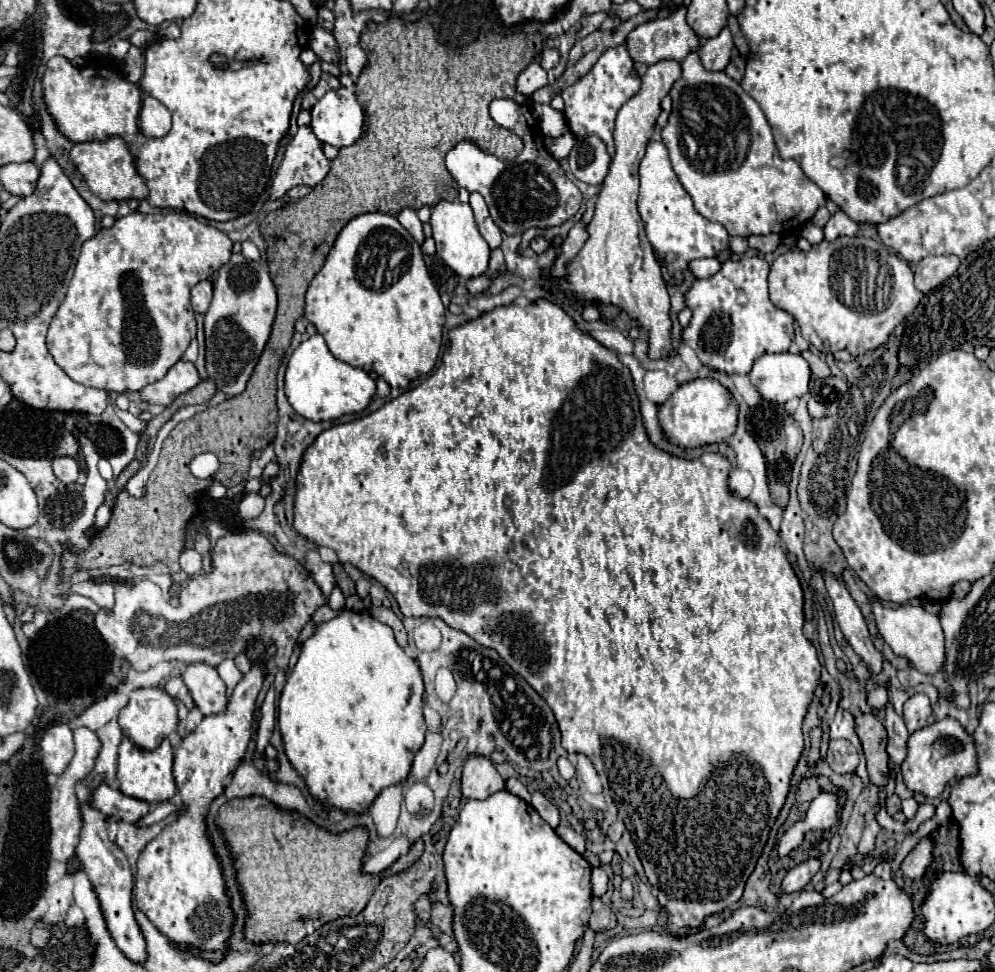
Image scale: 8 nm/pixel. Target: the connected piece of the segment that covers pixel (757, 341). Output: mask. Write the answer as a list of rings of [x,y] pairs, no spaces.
[[[751,256],[741,260],[727,260],[721,264],[721,270],[709,278],[695,278],[691,288],[685,292],[685,304],[693,310],[693,318],[687,328],[683,328],[681,338],[685,344],[689,344],[697,358],[715,370],[723,370],[727,374],[747,374],[751,372],[757,358],[771,352],[787,352],[793,338],[793,316],[777,306],[771,304],[769,292],[767,292],[767,274],[769,264],[763,256]]]

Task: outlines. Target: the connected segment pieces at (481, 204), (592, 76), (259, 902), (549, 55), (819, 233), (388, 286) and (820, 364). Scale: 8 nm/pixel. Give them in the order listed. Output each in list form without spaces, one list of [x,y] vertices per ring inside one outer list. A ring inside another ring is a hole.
[[[473,192],[469,204],[471,204],[473,212],[475,212],[475,220],[477,220],[479,232],[481,232],[481,236],[485,238],[485,242],[489,244],[489,248],[491,248],[491,250],[499,248],[499,246],[501,246],[501,230],[499,230],[499,228],[495,226],[495,222],[491,220],[483,196],[479,196],[477,192]]]
[[[625,46],[609,48],[605,50],[599,60],[593,64],[593,68],[573,86],[567,86],[561,96],[565,100],[565,118],[573,134],[577,136],[587,136],[587,134],[597,134],[605,144],[607,152],[613,156],[615,154],[615,142],[613,142],[613,126],[619,108],[639,92],[641,80],[633,68],[633,60],[627,54]]]
[[[249,796],[249,798],[239,798],[239,800],[231,800],[227,802],[221,810],[219,810],[219,816],[217,816],[217,824],[221,826],[227,842],[229,842],[229,848],[231,848],[231,854],[235,858],[235,868],[237,868],[237,878],[239,878],[239,886],[241,886],[241,892],[243,892],[243,898],[245,898],[245,904],[249,908],[249,920],[247,920],[247,926],[245,926],[245,936],[247,940],[251,942],[273,942],[273,944],[279,944],[279,942],[287,942],[287,944],[299,944],[299,940],[303,940],[305,936],[313,934],[315,930],[319,930],[323,924],[327,922],[333,922],[335,918],[341,918],[341,916],[357,916],[359,912],[365,910],[369,898],[373,896],[375,888],[379,886],[381,882],[381,876],[385,876],[387,872],[381,872],[381,874],[365,874],[363,872],[363,858],[365,858],[365,852],[367,852],[367,846],[369,846],[369,830],[367,828],[361,828],[361,826],[355,826],[351,830],[345,830],[345,832],[329,832],[317,824],[313,824],[311,820],[307,820],[303,814],[299,812],[291,812],[291,810],[283,810],[279,806],[275,806],[271,800],[263,798],[263,796]]]
[[[545,48],[543,54],[541,54],[541,66],[545,70],[551,70],[559,64],[559,52],[557,50],[551,50],[551,48]]]
[[[807,222],[807,224],[803,226],[803,230],[801,230],[801,236],[803,236],[805,240],[809,240],[811,244],[819,244],[819,242],[823,240],[823,230],[821,230],[819,226],[815,226],[813,222]]]
[[[369,212],[353,218],[337,236],[321,276],[317,276],[307,290],[305,318],[327,340],[335,358],[365,372],[377,372],[391,388],[405,388],[423,374],[429,374],[439,356],[445,324],[445,306],[423,262],[421,246],[399,224],[397,218],[383,212]],[[397,248],[397,272],[391,258]]]
[[[803,352],[803,358],[809,362],[809,366],[811,366],[811,374],[815,376],[815,378],[829,378],[831,376],[831,372],[829,372],[829,368],[827,368],[827,362],[825,360],[821,360],[819,356],[815,356],[813,352]]]

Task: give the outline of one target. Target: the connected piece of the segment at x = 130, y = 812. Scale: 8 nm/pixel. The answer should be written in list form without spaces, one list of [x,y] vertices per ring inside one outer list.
[[[101,784],[93,794],[93,806],[103,812],[105,816],[117,816],[123,822],[135,824],[149,812],[149,804],[145,800],[137,800],[125,796],[123,792]]]

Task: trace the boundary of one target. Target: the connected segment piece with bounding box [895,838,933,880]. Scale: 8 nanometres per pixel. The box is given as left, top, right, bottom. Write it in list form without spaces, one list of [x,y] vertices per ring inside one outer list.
[[[923,838],[913,852],[909,852],[909,856],[903,860],[901,868],[895,872],[895,876],[905,876],[905,878],[921,878],[925,874],[925,868],[931,864],[933,856],[931,856],[933,844],[929,838]]]

